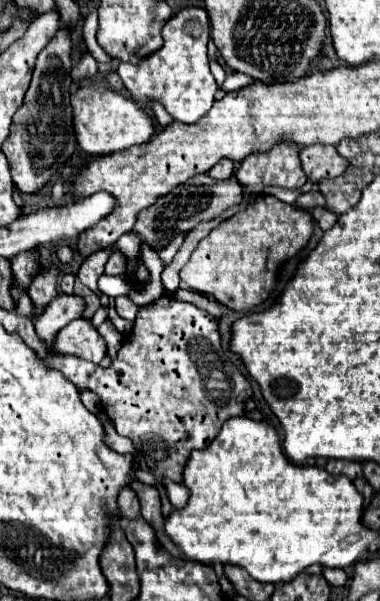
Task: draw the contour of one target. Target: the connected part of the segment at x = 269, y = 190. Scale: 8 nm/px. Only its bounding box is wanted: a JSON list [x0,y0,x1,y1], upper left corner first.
[265,186,302,204]

